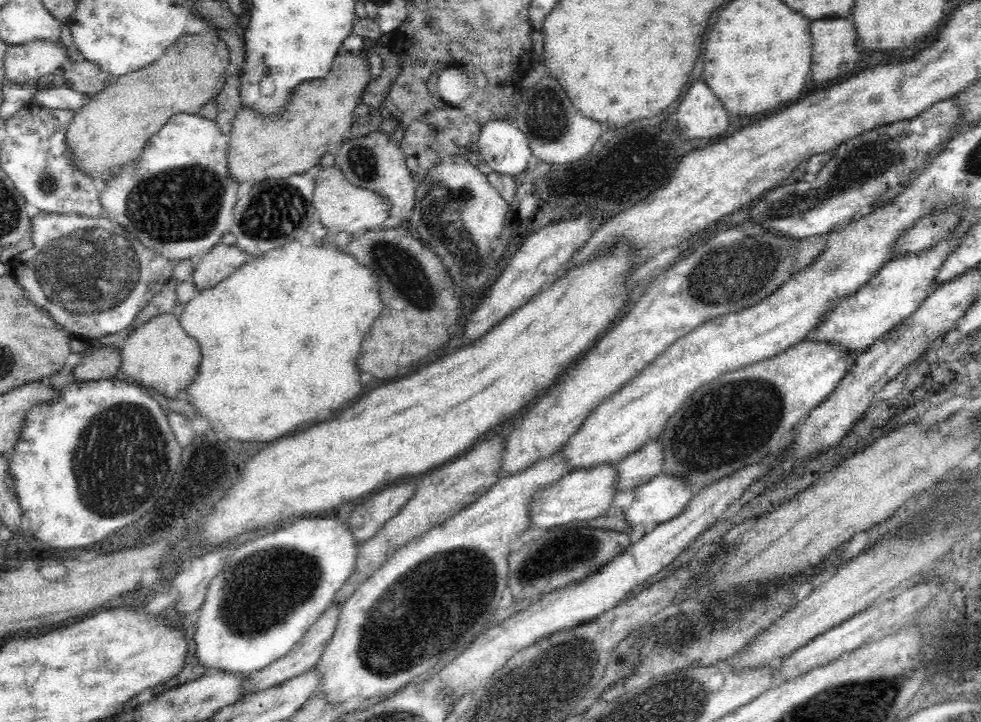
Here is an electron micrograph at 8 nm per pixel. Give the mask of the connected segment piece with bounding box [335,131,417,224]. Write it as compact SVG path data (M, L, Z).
M374 131L344 144L338 150L335 158L335 166L343 172L347 182L371 190L376 195L390 201L390 208L388 208L389 224L408 220L408 215L415 207L417 185L413 177L410 176L406 159L402 155L399 144L390 142L390 134Z

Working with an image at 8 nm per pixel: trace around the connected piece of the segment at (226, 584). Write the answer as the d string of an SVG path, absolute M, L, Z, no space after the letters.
M310 518L310 520L298 520L294 526L280 530L272 530L266 532L262 538L252 540L252 542L239 542L234 546L236 550L232 552L230 560L226 560L223 564L224 570L220 571L211 580L207 588L205 601L200 607L200 616L198 616L198 624L196 624L196 634L194 634L194 644L196 644L196 658L200 664L208 666L208 668L216 668L217 671L231 672L231 674L248 675L252 670L262 670L265 666L272 664L281 656L284 656L300 639L306 634L306 631L313 625L320 615L327 610L335 599L335 594L342 588L342 585L351 575L355 562L357 561L357 552L360 542L356 542L354 535L351 533L349 526L345 520L330 520L330 518Z

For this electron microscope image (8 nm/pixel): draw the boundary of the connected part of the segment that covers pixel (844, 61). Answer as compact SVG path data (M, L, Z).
M849 18L814 20L810 30L812 80L844 80L844 74L852 72L860 56Z

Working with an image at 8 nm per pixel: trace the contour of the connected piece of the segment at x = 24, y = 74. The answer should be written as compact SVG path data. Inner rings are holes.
M36 39L23 45L7 48L4 59L4 79L22 86L37 81L40 76L53 74L60 66L68 65L66 50L58 41Z

